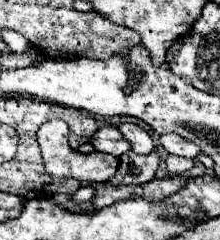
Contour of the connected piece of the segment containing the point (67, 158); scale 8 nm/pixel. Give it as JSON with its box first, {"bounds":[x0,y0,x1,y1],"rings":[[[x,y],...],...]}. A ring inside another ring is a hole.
{"bounds":[37,120,119,184],"rings":[[[49,120],[45,122],[39,130],[37,130],[37,142],[41,146],[43,152],[43,160],[45,160],[45,172],[49,172],[49,176],[53,176],[55,180],[63,180],[63,178],[75,178],[75,180],[83,180],[89,184],[99,184],[99,182],[107,182],[115,176],[119,160],[111,154],[101,154],[101,152],[93,152],[93,154],[77,154],[69,142],[69,128],[63,120]]]}

